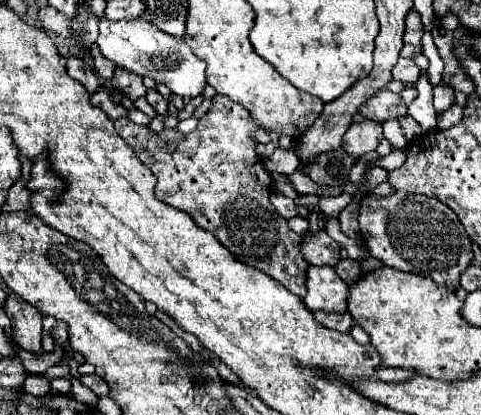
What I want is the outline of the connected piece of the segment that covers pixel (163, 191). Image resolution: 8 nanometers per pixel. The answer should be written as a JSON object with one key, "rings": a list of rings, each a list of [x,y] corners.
{"rings":[[[220,95],[220,111],[212,107],[200,121],[198,127],[190,135],[182,135],[178,129],[164,129],[160,135],[154,135],[148,127],[134,125],[128,117],[120,117],[116,123],[118,135],[132,145],[136,151],[136,157],[154,173],[156,187],[154,195],[180,211],[190,213],[194,223],[206,231],[210,231],[238,261],[264,271],[278,283],[282,283],[290,293],[304,299],[306,295],[306,267],[308,263],[302,257],[302,251],[298,249],[302,243],[302,237],[292,233],[288,227],[288,221],[280,217],[270,203],[270,173],[266,171],[264,163],[256,155],[254,147],[256,143],[250,139],[250,133],[258,129],[258,123],[254,123],[240,107],[238,103],[232,103],[230,99]]]}

